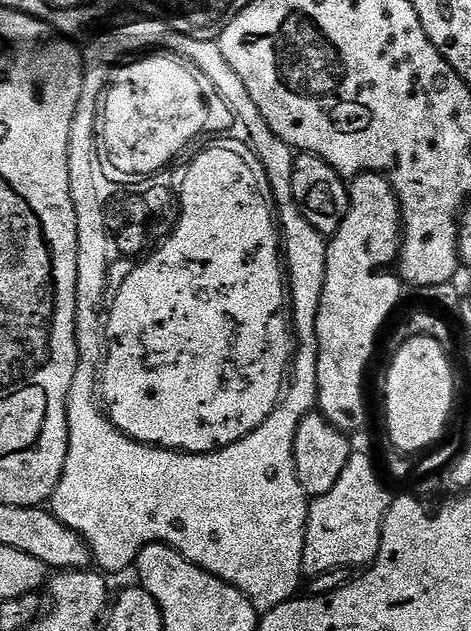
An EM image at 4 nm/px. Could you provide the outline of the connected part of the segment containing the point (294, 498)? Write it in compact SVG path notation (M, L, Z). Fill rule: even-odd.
M131 18L128 24L112 30L108 36L103 36L88 52L85 52L85 63L83 65L83 89L81 90L81 102L77 106L77 114L73 118L71 127L71 141L69 142L69 182L71 183L71 197L77 214L77 314L75 315L75 333L77 334L77 350L79 351L79 365L73 378L73 386L69 390L67 399L67 457L65 458L65 470L57 482L55 492L49 501L49 511L56 516L61 523L69 526L89 546L91 559L104 573L123 572L130 569L135 563L137 554L146 544L167 544L175 548L189 562L201 566L209 574L221 578L226 584L233 585L254 606L256 612L266 614L281 606L287 600L296 599L299 588L299 580L304 579L303 555L305 554L305 529L307 528L307 509L309 497L307 491L301 486L295 469L293 458L293 442L297 438L297 426L301 426L303 419L309 413L316 411L319 403L319 391L317 390L317 310L321 306L321 290L325 286L325 262L327 261L328 237L322 236L301 214L297 202L293 198L293 162L296 153L285 141L277 138L273 130L261 118L257 106L253 106L253 98L245 90L241 78L233 74L229 62L225 62L225 54L221 54L218 43L214 40L194 40L183 36L180 32L174 32L168 24L160 20L150 18ZM138 160L148 160L152 166L145 167L141 164L134 166L133 170L123 172L115 176L111 171L115 164L135 164ZM291 320L295 323L295 336L299 339L299 349L295 352L295 365L291 368L291 385L287 393L281 397L283 392L283 379L287 376L287 363L291 360Z

